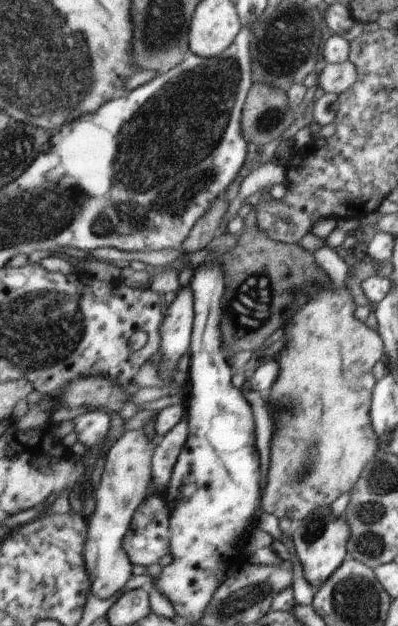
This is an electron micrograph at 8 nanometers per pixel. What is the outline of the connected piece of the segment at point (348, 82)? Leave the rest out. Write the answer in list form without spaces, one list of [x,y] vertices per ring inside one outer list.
[[[349,60],[344,63],[327,64],[319,73],[317,82],[324,93],[348,92],[357,83],[359,71]]]

